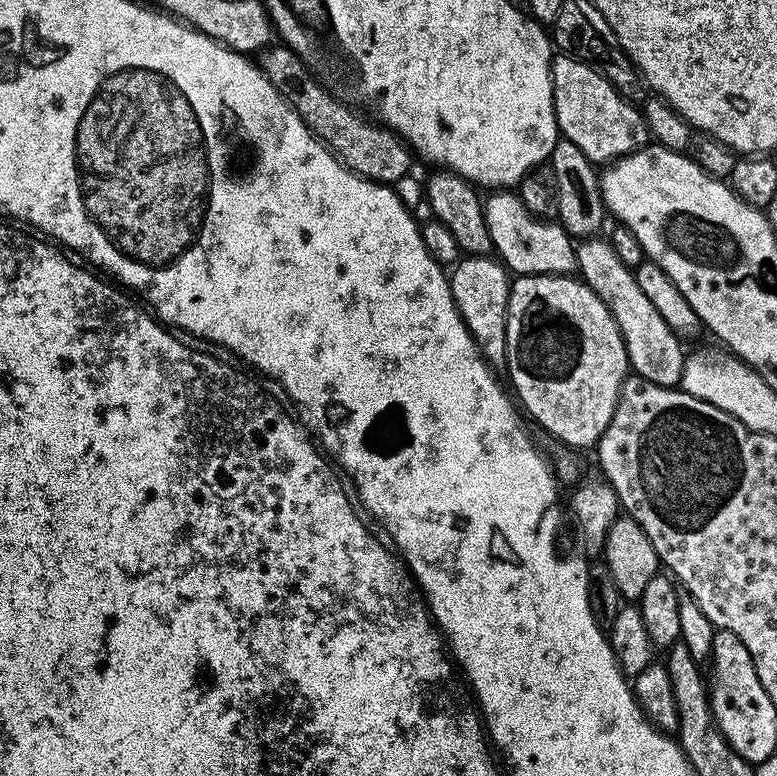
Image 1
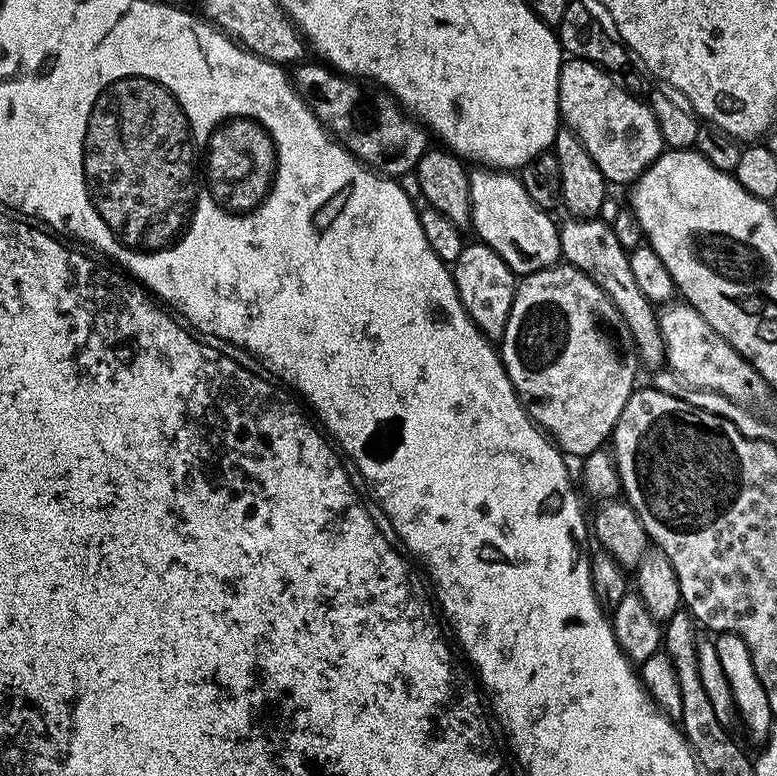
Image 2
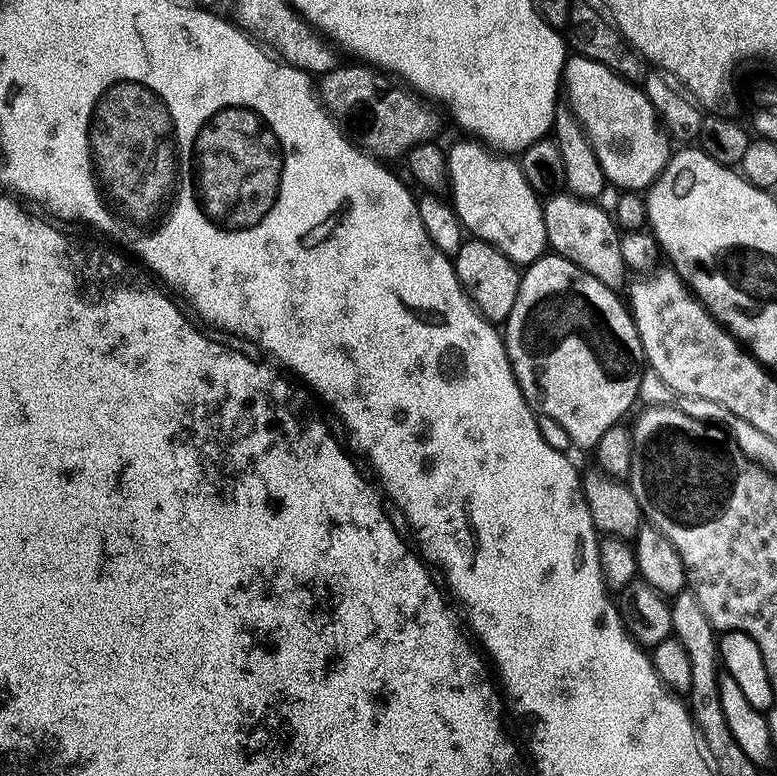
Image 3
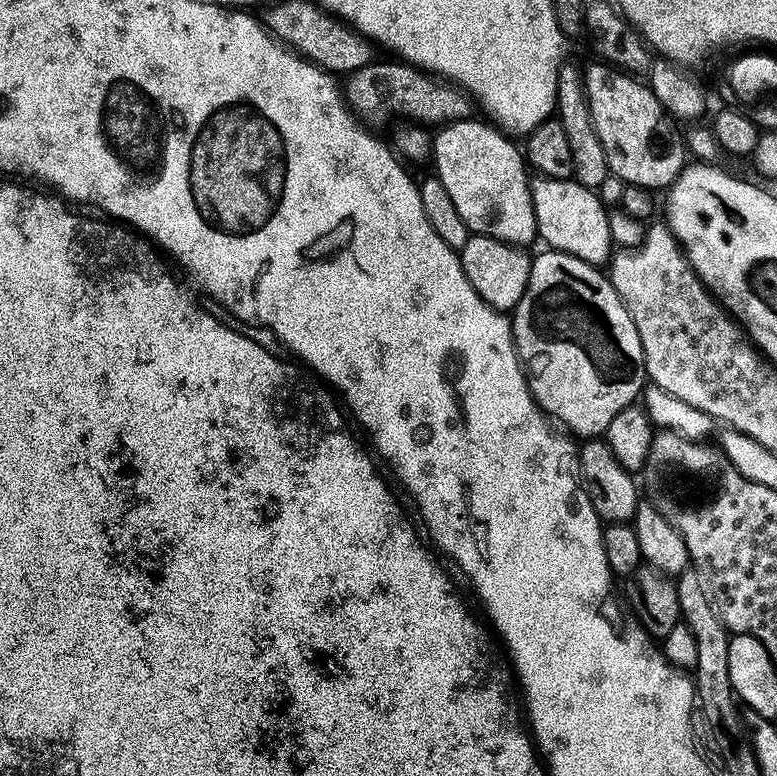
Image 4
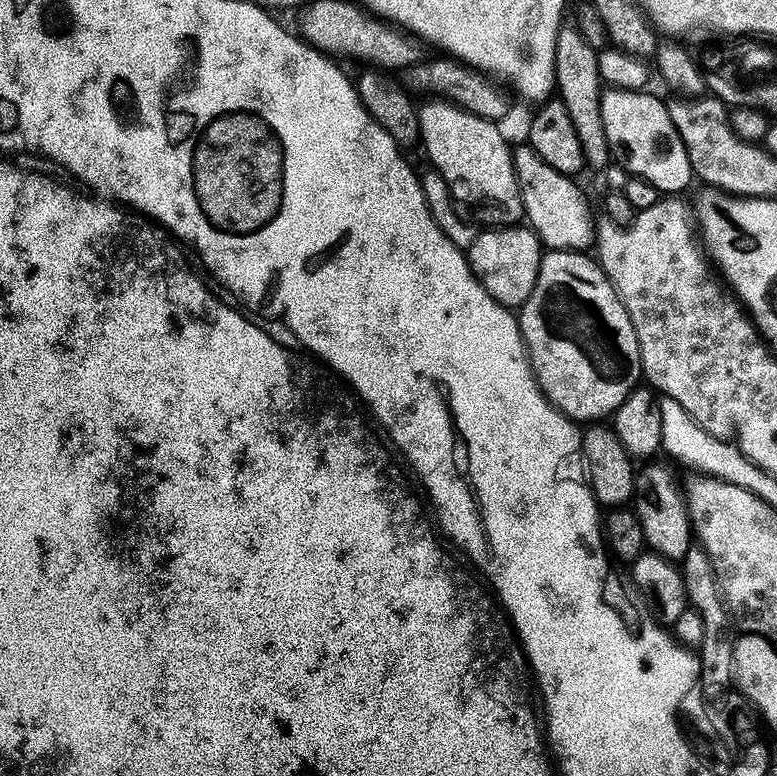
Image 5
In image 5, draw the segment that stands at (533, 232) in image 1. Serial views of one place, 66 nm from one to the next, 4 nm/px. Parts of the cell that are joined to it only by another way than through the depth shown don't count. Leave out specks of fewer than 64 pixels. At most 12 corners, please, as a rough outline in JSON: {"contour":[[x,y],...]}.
{"contour":[[443,98],[419,143],[452,196],[494,228],[524,220],[499,123]]}

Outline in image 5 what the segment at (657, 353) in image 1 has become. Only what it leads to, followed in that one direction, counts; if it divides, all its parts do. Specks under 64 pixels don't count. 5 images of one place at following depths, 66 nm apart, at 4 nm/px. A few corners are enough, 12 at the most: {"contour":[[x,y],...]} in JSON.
{"contour":[[512,148],[524,220],[548,250],[588,250],[592,208],[571,176]]}

